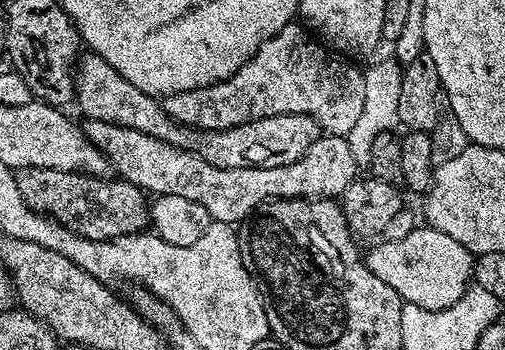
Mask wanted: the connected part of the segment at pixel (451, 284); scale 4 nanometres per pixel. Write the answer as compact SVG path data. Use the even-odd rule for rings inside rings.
M431 227L423 228L414 228L404 239L381 240L369 253L367 250L366 260L370 271L374 271L382 283L398 291L401 301L430 311L442 311L458 303L473 284L474 254L462 247L458 239L450 239L450 235L442 235L442 231Z

